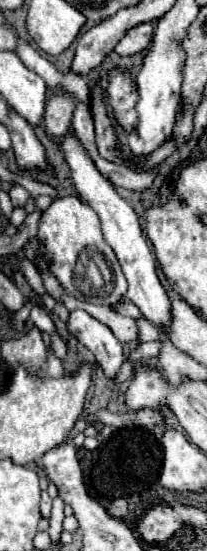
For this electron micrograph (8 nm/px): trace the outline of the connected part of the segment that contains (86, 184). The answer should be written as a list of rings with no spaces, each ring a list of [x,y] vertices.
[[[65,135],[61,139],[59,147],[65,151],[65,161],[73,173],[75,189],[97,211],[97,215],[101,219],[105,241],[113,247],[113,251],[121,263],[121,269],[123,269],[125,279],[129,283],[127,297],[139,307],[143,317],[159,333],[159,325],[163,325],[163,321],[167,321],[167,309],[171,309],[171,301],[169,301],[169,295],[167,295],[163,283],[157,277],[157,259],[155,259],[155,255],[153,255],[153,251],[151,251],[151,247],[141,231],[137,213],[131,209],[131,205],[123,197],[117,195],[115,187],[97,171],[95,163],[91,161],[87,151],[81,147],[81,143],[73,135]]]

